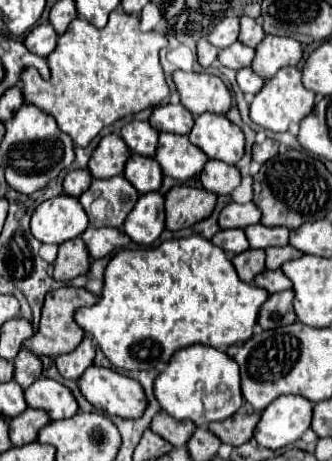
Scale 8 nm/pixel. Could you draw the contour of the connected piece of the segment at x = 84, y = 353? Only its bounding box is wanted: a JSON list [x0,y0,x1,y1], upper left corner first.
[55,339,95,381]

